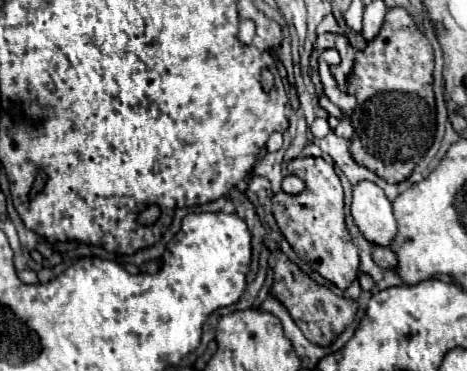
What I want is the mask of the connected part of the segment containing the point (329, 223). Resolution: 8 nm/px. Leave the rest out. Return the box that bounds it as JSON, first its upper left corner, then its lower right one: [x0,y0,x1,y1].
[271,158,359,290]

